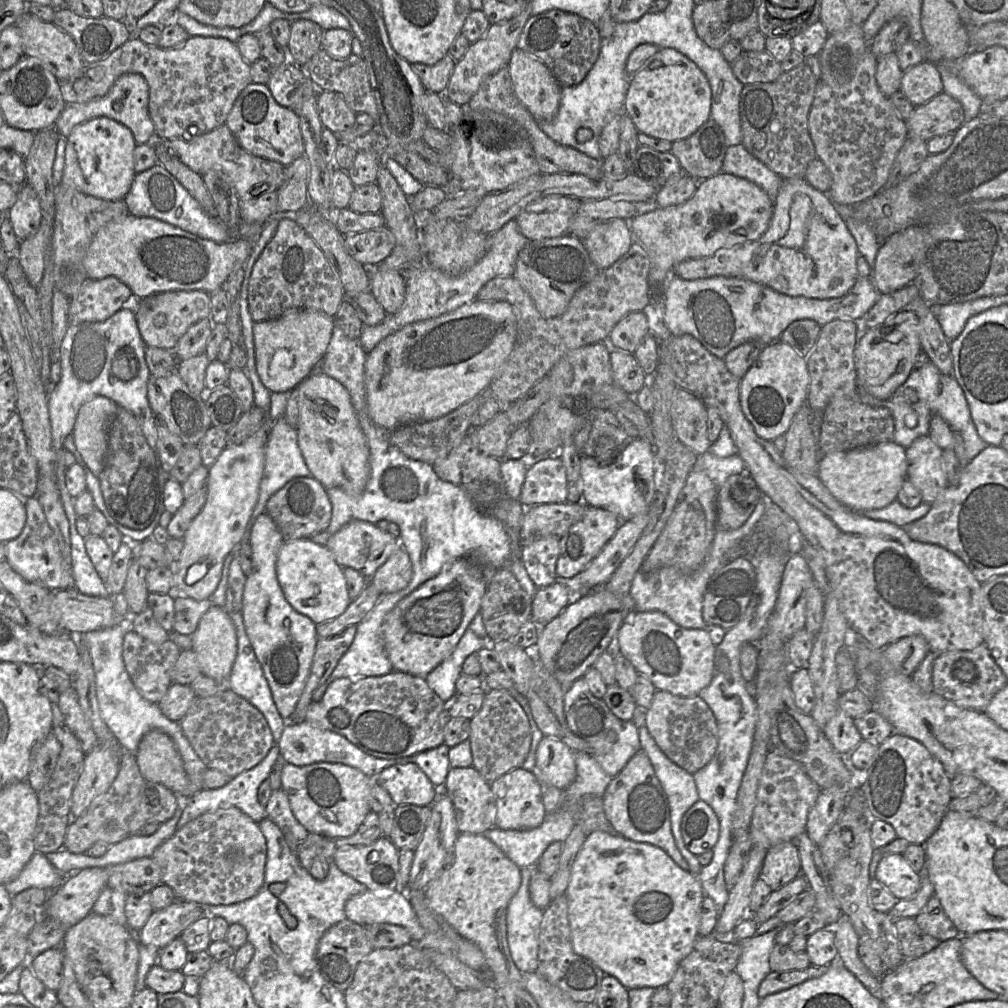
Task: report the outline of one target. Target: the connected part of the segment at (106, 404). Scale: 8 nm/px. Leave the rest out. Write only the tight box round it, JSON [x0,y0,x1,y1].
[73,396,119,476]

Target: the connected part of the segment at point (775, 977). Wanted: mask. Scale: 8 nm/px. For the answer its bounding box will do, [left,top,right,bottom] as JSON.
[758,965,826,999]

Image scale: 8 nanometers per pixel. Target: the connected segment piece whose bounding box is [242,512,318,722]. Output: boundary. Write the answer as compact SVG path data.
M266 512L261 513L255 519L250 532L252 573L246 577L244 585L242 616L246 634L268 681L277 710L281 717L288 722L305 688L318 637L316 624L307 616L298 613L292 608L285 599L278 583L276 560L283 543L284 539L275 522Z

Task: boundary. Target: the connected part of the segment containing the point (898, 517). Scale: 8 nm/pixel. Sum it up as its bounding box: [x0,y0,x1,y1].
[858,500,930,528]

